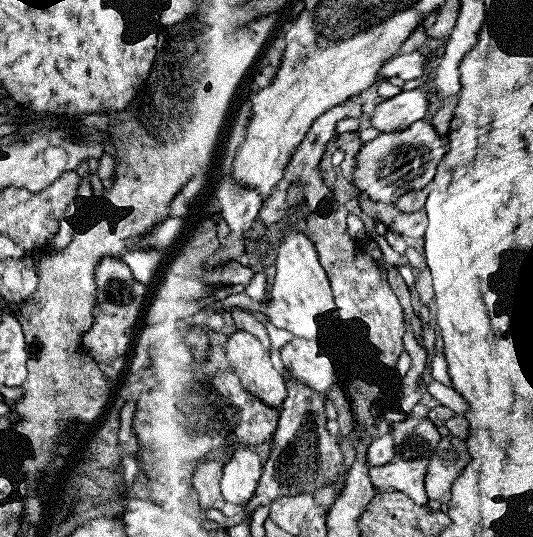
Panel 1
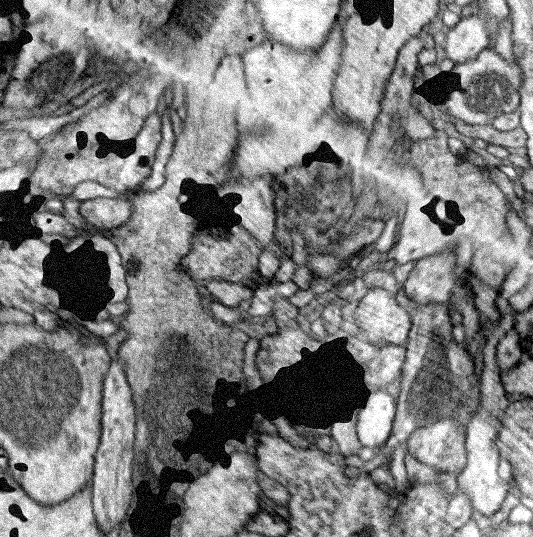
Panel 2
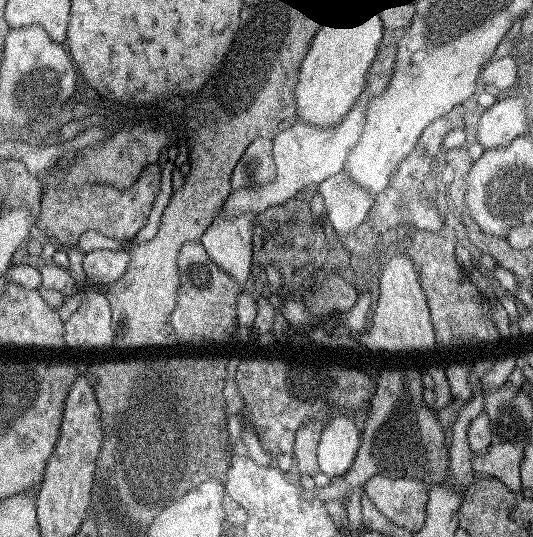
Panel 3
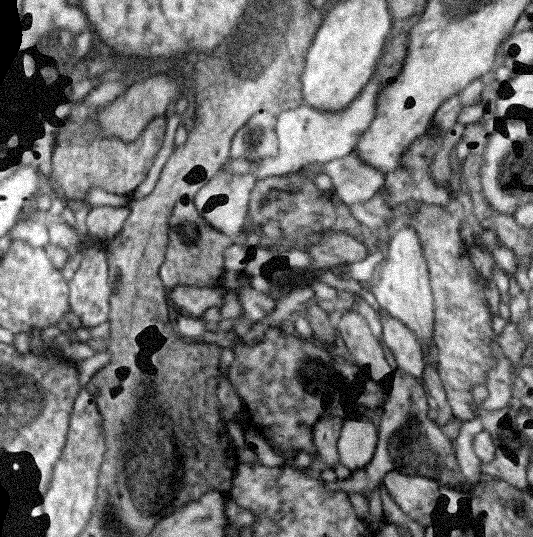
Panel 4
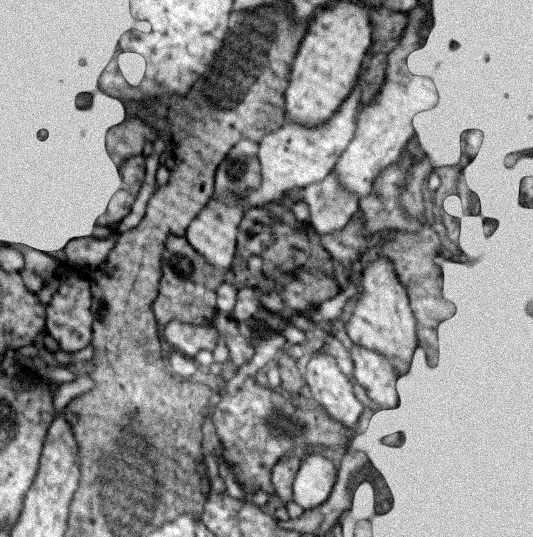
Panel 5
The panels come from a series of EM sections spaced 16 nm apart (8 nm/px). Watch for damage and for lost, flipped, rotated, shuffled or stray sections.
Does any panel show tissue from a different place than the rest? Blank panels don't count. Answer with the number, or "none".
none

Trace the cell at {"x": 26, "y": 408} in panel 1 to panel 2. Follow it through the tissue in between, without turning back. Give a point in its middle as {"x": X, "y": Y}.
{"x": 188, "y": 365}

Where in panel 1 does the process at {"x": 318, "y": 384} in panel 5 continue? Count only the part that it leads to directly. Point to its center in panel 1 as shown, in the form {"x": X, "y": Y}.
{"x": 253, "y": 361}

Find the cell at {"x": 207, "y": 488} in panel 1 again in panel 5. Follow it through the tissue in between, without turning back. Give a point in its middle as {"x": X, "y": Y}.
{"x": 283, "y": 475}

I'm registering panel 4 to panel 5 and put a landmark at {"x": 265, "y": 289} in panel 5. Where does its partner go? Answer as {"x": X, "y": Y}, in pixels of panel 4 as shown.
{"x": 284, "y": 247}

